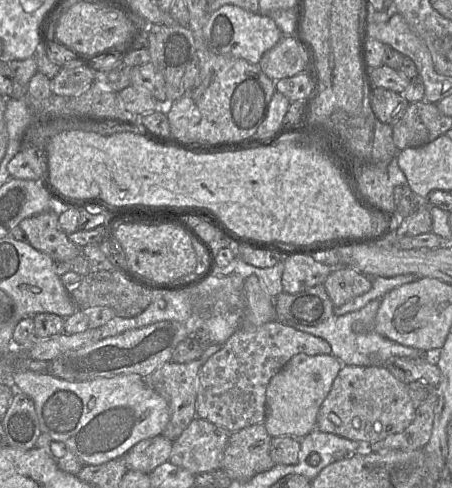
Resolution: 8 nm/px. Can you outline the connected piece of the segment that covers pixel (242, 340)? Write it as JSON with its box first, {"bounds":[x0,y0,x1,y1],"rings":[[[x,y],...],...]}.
{"bounds":[196,320,331,433],"rings":[[[272,320],[259,327],[240,327],[225,342],[219,351],[213,354],[201,367],[198,373],[198,390],[196,399],[196,417],[209,421],[216,426],[222,427],[229,433],[236,432],[251,425],[263,423],[266,416],[266,390],[271,378],[277,374],[285,364],[297,354],[306,355],[329,355],[331,354],[331,346],[323,339],[312,336],[310,334],[295,330],[294,328],[283,324],[278,320]]]}

